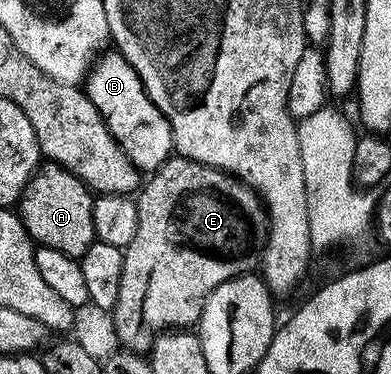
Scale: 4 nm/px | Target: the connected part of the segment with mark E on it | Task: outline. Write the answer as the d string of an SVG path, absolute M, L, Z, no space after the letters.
M173 156L167 162L163 162L160 169L155 171L149 178L152 179L149 182L147 179L139 191L139 194L141 193L140 198L135 199L138 228L136 229L134 240L130 240L130 244L123 247L122 285L118 288L118 304L114 304L114 308L110 311L119 345L125 351L131 351L141 356L147 355L151 351L153 342L156 341L161 332L172 332L177 328L195 327L200 321L206 300L214 292L214 288L226 284L232 278L240 278L244 274L253 273L259 267L262 231L268 224L267 213L257 194L233 178L232 175L226 174L222 170L215 170L212 166L195 162L189 158Z

